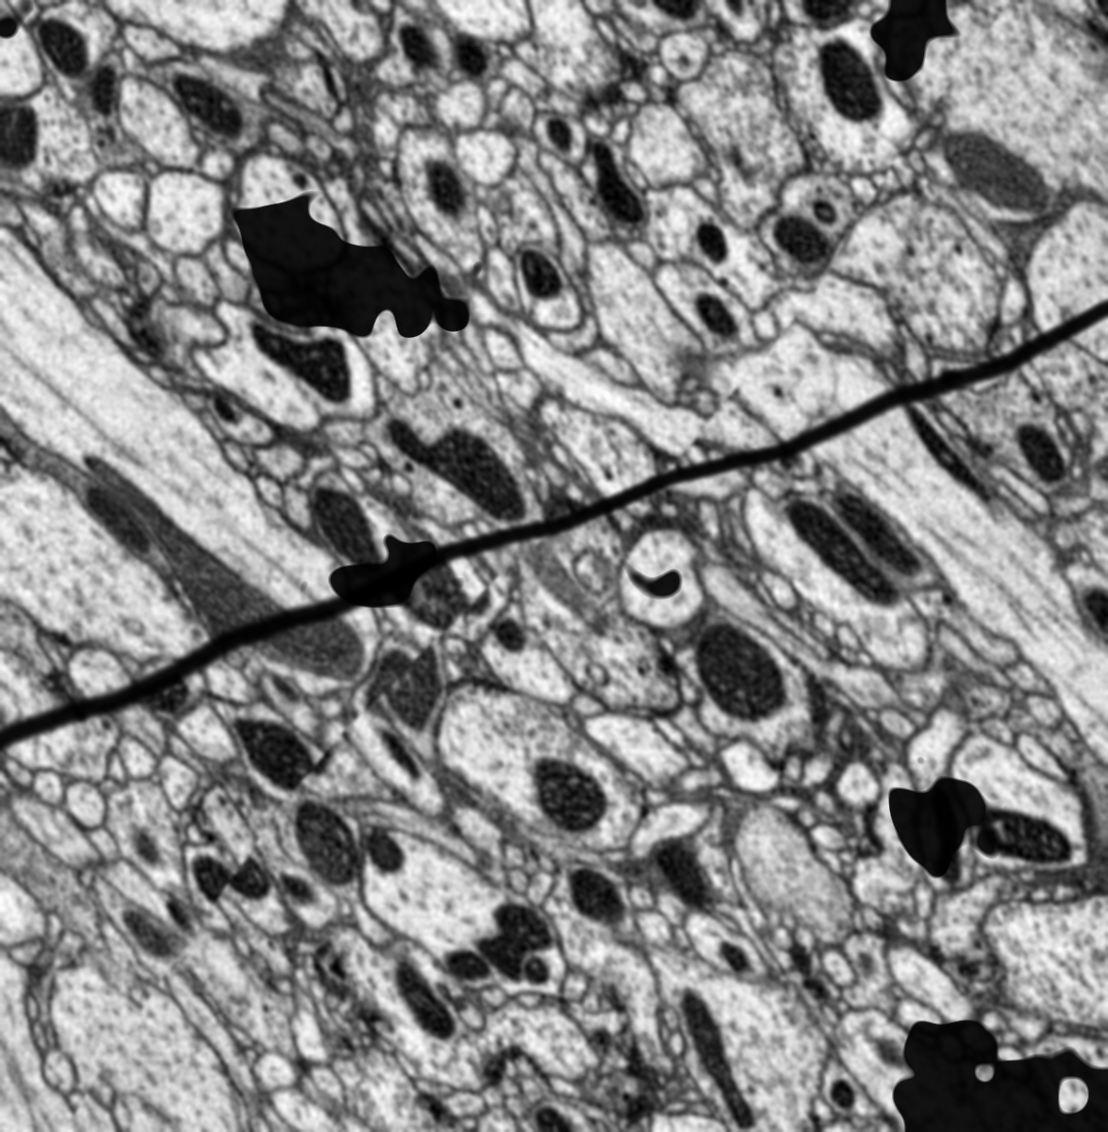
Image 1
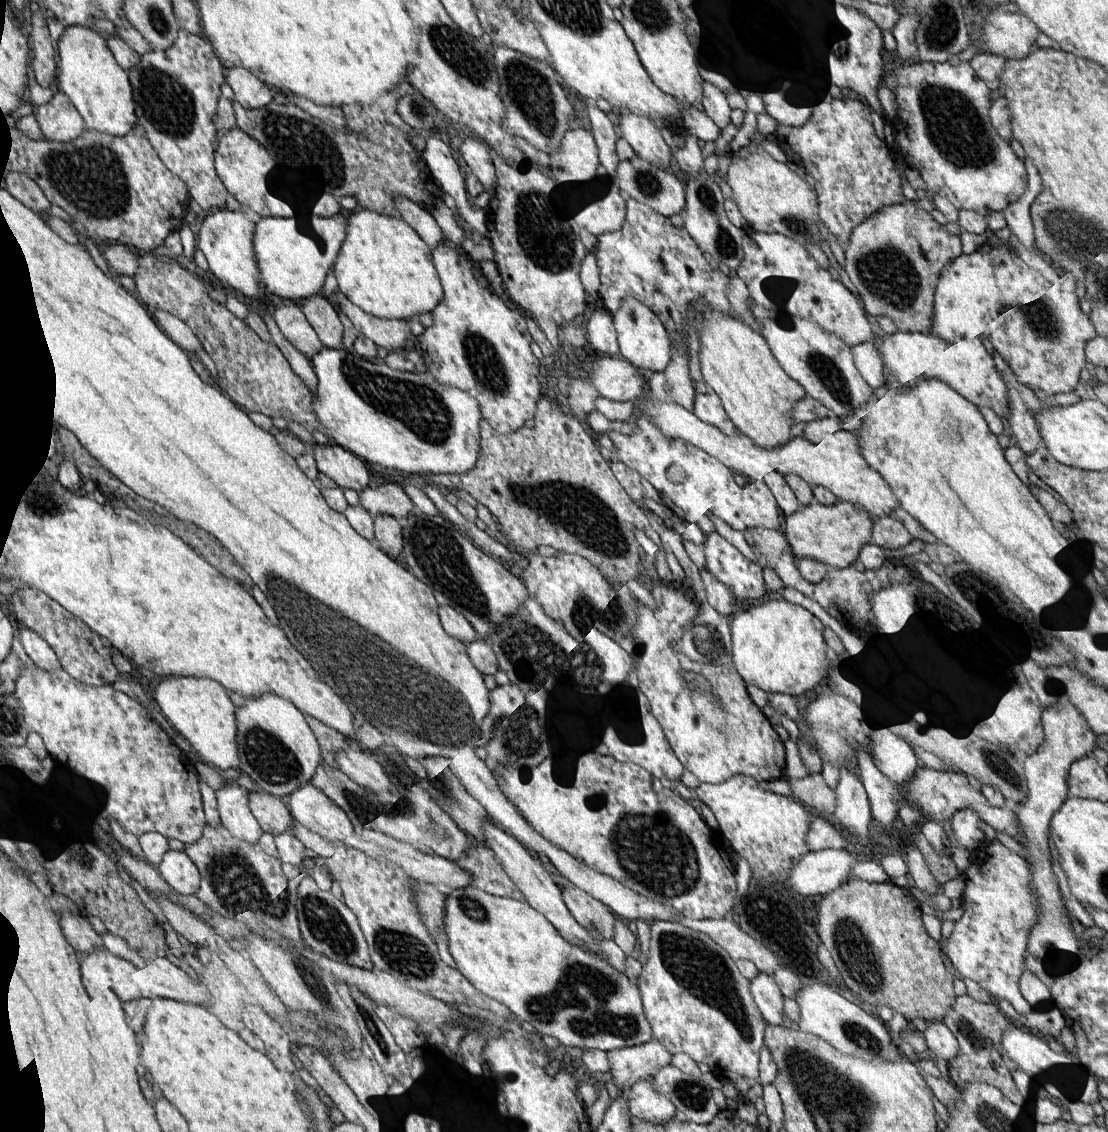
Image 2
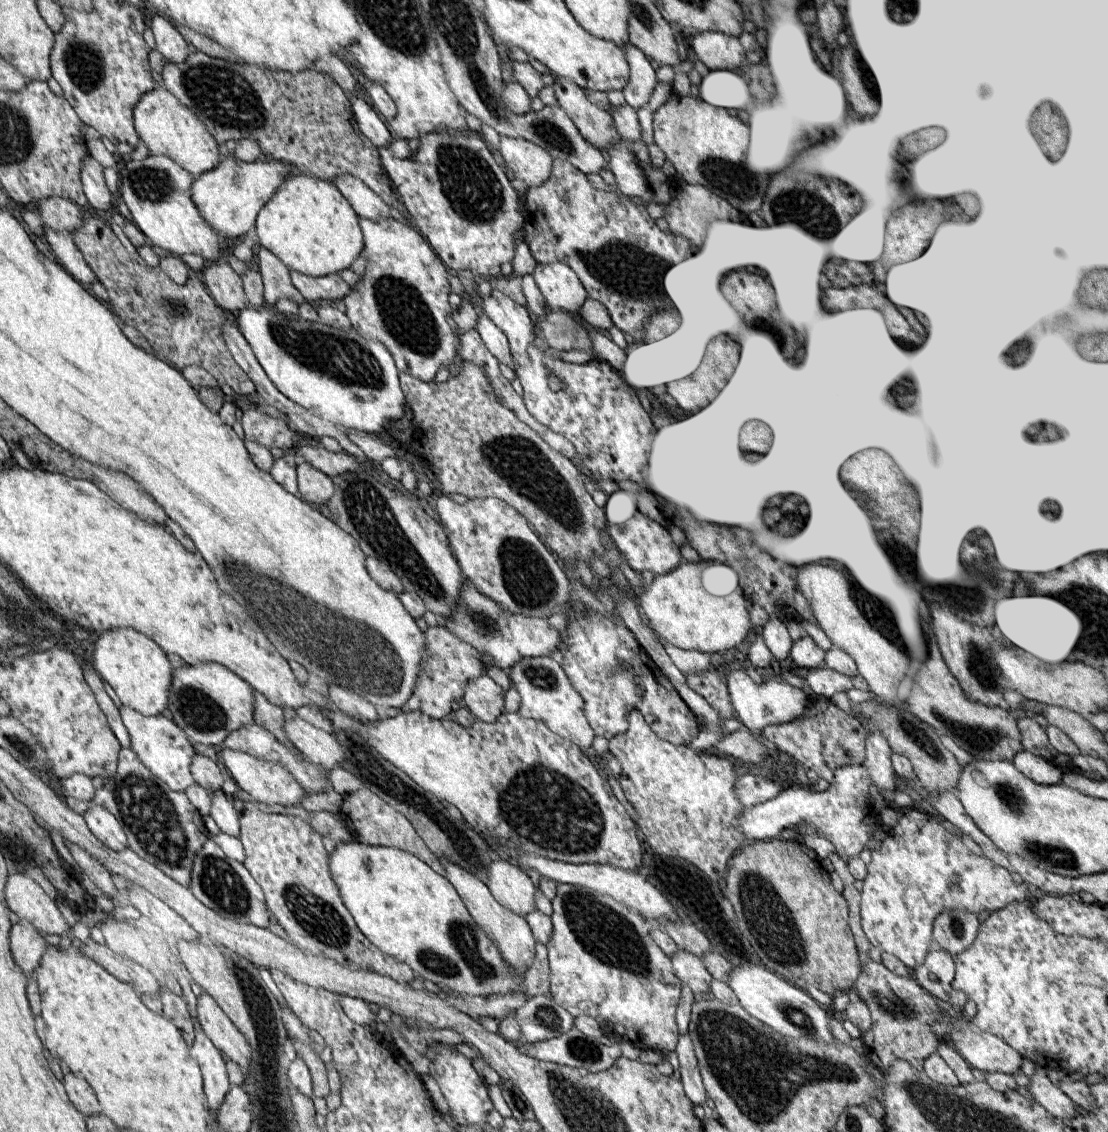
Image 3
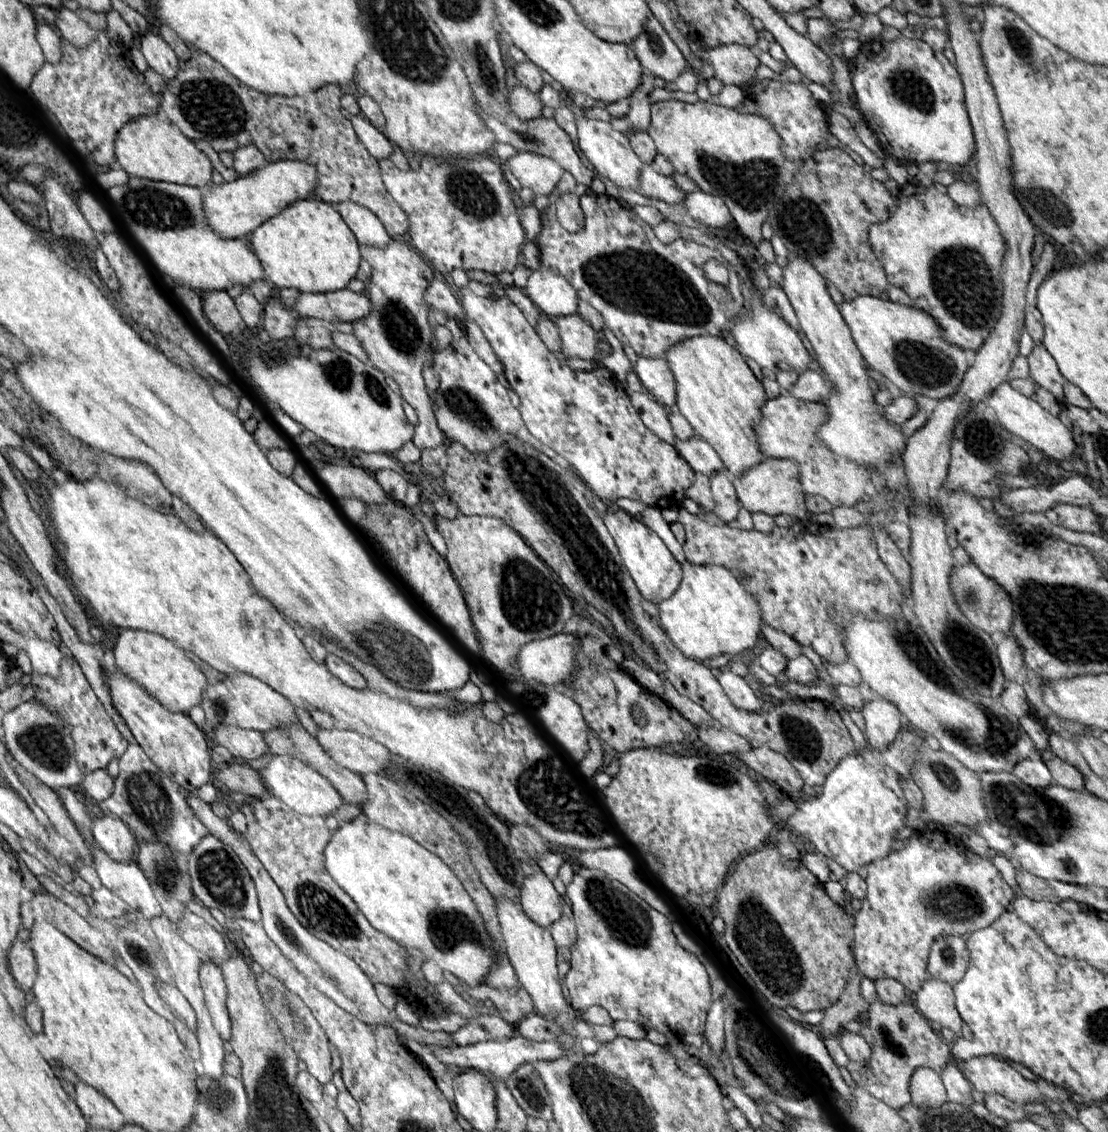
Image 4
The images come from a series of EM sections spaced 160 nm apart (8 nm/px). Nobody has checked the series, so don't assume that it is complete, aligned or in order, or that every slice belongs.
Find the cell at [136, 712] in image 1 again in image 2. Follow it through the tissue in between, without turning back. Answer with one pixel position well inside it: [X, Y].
[274, 817]

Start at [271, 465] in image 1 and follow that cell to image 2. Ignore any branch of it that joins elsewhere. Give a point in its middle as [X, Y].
[390, 499]

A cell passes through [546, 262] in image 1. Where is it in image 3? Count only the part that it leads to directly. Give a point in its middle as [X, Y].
[559, 284]

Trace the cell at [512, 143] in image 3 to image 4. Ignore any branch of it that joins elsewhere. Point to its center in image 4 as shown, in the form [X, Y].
[534, 171]

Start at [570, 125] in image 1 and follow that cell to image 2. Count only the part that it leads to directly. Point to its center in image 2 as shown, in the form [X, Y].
[659, 189]

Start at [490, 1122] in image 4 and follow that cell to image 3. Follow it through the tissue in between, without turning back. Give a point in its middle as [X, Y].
[469, 1104]

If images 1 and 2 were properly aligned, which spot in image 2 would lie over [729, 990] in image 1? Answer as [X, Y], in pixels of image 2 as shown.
[819, 1046]

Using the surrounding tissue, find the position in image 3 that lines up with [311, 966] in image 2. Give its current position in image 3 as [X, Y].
[213, 926]

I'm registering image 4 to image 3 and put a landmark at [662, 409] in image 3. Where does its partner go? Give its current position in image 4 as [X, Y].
[656, 414]

